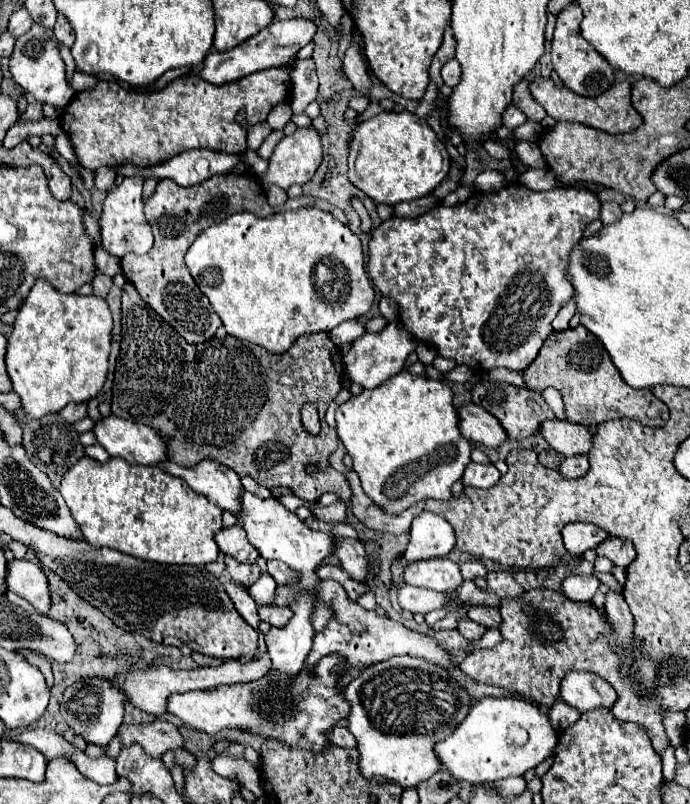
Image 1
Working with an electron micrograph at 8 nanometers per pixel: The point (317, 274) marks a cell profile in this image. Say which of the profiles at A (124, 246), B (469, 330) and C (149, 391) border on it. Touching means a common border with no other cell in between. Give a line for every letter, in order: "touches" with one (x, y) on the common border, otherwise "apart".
A: apart
B: touches (369, 277)
C: touches (271, 351)

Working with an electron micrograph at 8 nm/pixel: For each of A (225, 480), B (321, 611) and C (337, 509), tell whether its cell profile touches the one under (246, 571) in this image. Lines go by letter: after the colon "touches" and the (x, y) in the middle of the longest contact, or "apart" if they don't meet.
A: apart
B: apart
C: apart

